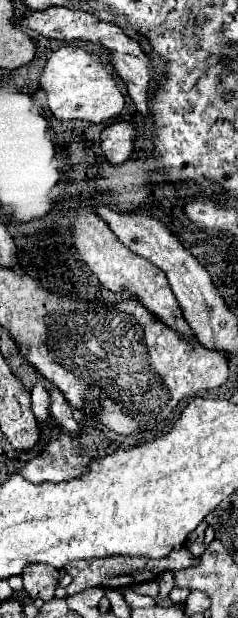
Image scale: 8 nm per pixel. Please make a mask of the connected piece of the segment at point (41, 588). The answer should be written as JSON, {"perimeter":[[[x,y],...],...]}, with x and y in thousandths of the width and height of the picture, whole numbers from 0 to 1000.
{"perimeter":[[[113,916],[97,929],[97,945],[105,945],[105,961],[122,968],[172,968],[172,971],[214,971],[231,964],[231,951],[248,948],[248,922],[223,916]]]}

